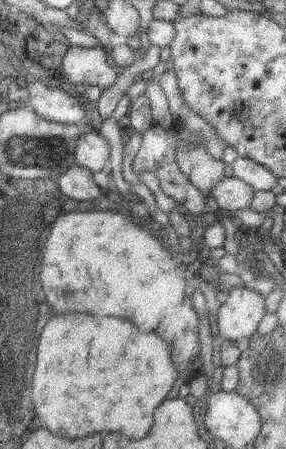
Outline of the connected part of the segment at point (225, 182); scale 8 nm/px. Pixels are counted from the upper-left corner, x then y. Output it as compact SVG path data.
M231 176L221 179L210 194L215 197L220 211L230 210L233 213L249 208L256 191L245 181Z

